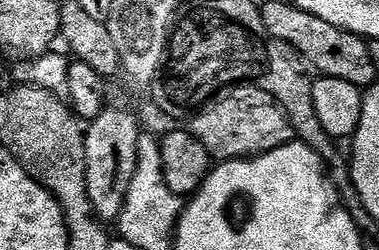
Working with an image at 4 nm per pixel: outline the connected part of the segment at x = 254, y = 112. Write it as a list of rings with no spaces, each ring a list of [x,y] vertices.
[[[243,81],[240,87],[224,86],[189,124],[191,134],[205,147],[212,160],[249,159],[296,142],[286,109],[268,93],[266,86],[250,87],[247,83],[250,82]]]

